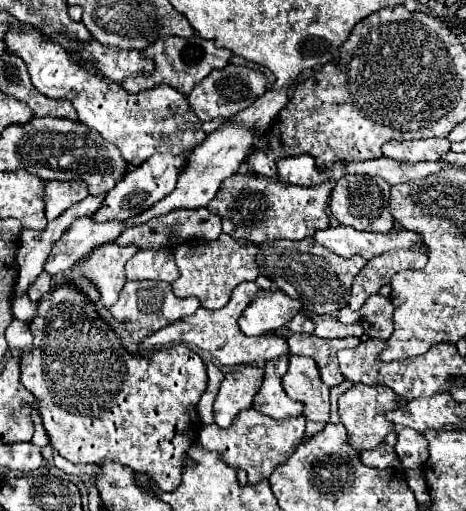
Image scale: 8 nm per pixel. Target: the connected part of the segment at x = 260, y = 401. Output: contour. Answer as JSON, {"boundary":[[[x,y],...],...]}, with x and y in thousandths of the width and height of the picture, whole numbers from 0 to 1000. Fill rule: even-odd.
{"boundary":[[[590,701],[586,708],[569,708],[564,716],[569,740],[556,759],[556,771],[543,783],[547,802],[590,822],[629,818],[629,814],[650,810],[650,791],[624,783],[603,755],[603,740],[616,728],[616,708],[620,701]]]}

